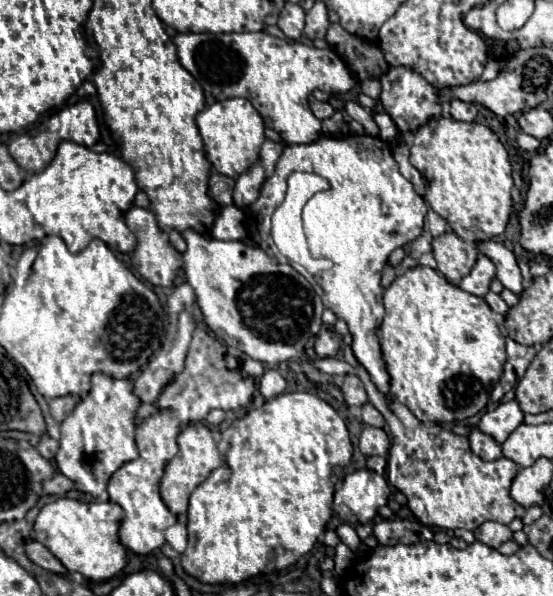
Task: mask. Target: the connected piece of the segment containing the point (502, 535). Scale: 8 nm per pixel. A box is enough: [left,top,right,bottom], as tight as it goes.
[474,522,514,548]

